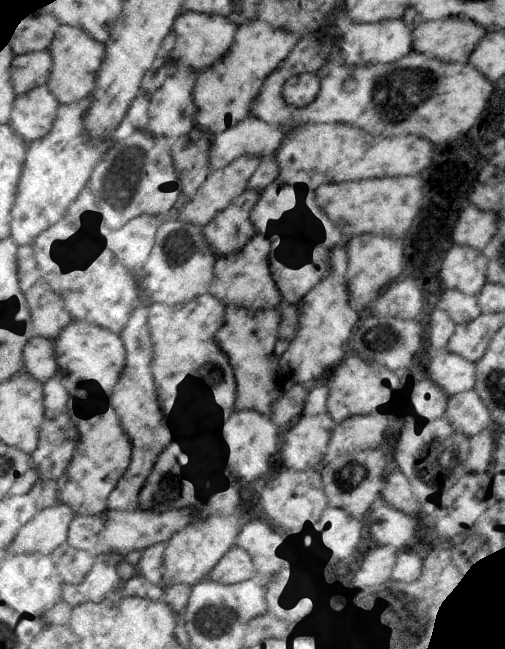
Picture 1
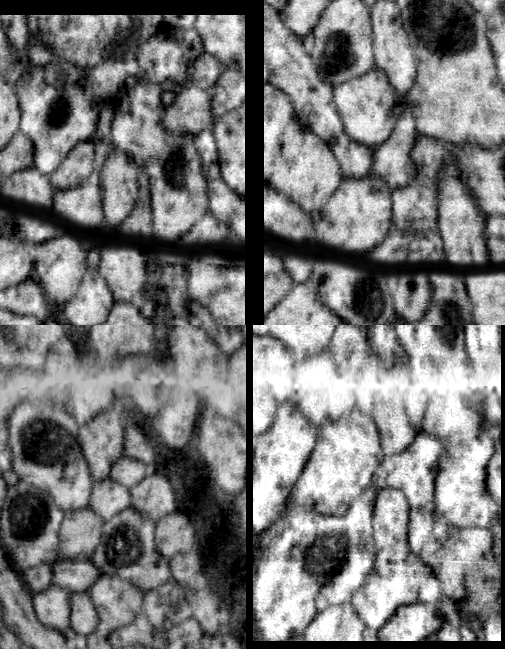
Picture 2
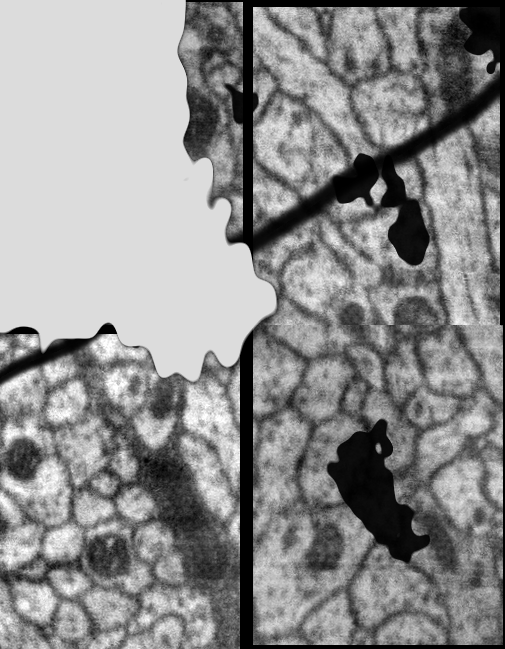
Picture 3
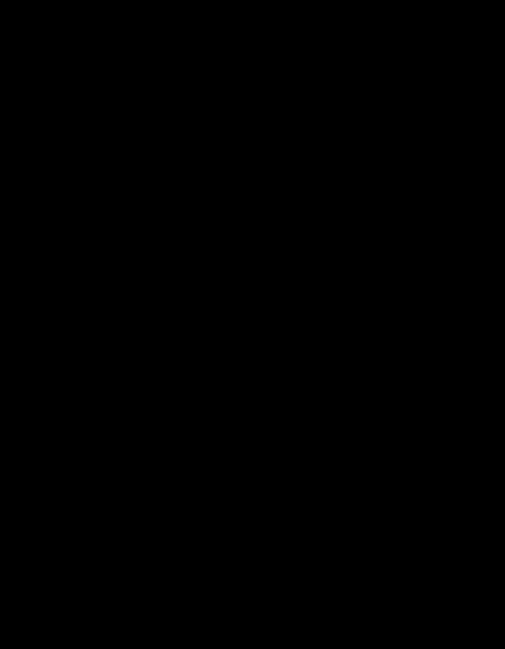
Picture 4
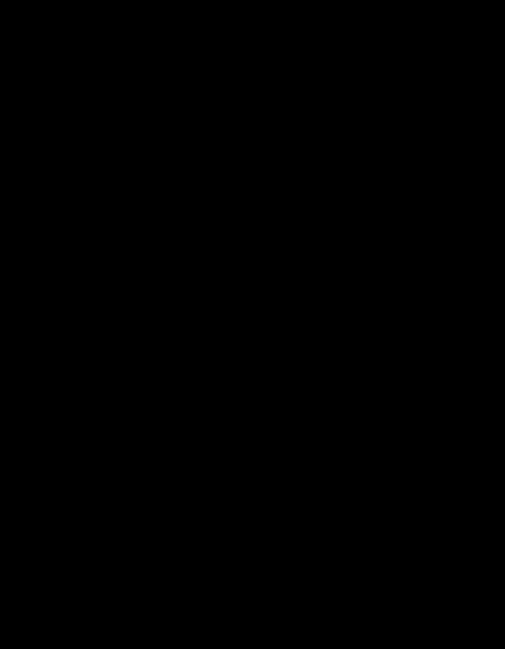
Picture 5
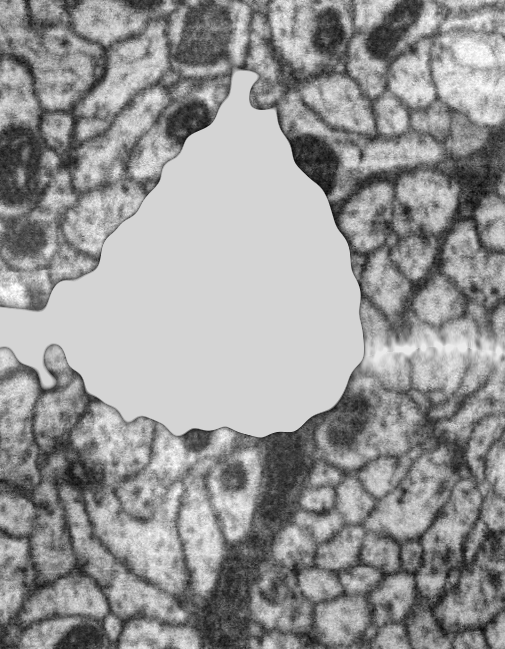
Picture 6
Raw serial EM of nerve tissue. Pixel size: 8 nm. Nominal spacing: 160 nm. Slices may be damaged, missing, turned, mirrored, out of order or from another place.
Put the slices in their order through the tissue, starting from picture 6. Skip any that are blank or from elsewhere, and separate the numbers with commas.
6, 3, 2, 1

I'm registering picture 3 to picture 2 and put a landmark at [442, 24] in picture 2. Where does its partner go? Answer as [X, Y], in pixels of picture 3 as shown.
[450, 33]

